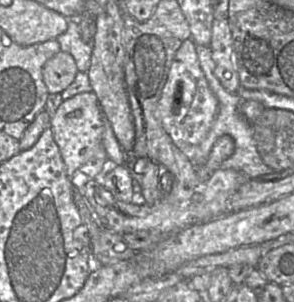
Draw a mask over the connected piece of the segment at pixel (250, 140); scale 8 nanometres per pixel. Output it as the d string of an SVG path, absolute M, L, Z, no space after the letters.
M196 45L196 52L208 86L218 100L218 111L206 138L197 148L197 152L191 162L193 162L195 166L205 164L216 140L220 136L227 134L230 135L235 142L235 151L232 156L221 163L219 169L234 169L235 171L243 173L249 179L255 179L262 175L274 173L275 171L263 162L258 153L256 141L253 135L252 124L250 124L240 112L240 104L243 99L237 93L230 93L226 91L217 79L215 75L215 63L211 58L210 46Z

